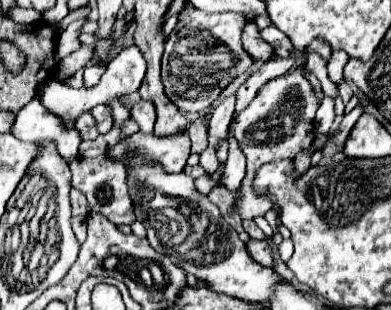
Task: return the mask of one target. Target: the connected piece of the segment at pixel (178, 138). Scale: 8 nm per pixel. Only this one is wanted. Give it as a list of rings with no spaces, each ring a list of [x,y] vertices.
[[[133,133],[133,135],[129,135],[129,139],[125,139],[125,143],[117,143],[107,153],[107,157],[117,159],[129,171],[129,165],[125,163],[125,155],[131,149],[141,151],[141,155],[145,155],[145,159],[149,159],[149,163],[161,163],[161,167],[165,167],[165,171],[169,171],[169,173],[181,173],[187,157],[189,157],[191,141],[189,141],[187,133],[175,135],[175,137],[157,137],[153,133],[151,135]]]

